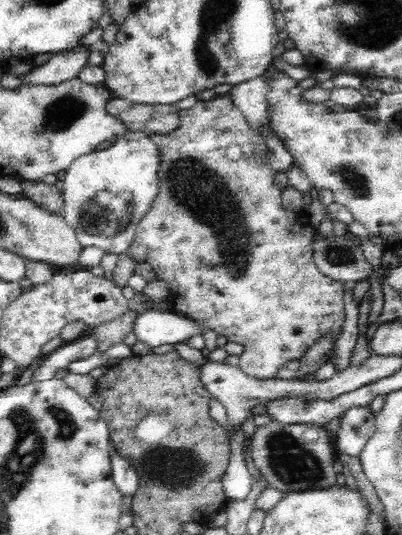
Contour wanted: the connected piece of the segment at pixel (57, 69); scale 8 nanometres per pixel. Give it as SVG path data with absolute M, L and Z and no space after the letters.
M80 45L77 49L48 55L48 59L39 66L33 66L27 74L22 74L26 85L54 85L78 77L80 70L87 64L90 51Z

